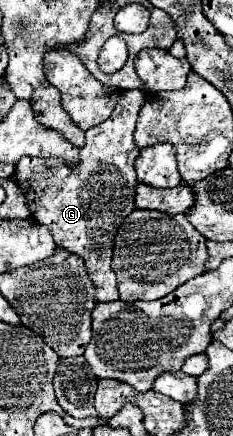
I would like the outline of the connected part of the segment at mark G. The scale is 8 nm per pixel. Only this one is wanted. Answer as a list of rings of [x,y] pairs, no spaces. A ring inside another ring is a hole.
[[[125,91],[111,117],[85,131],[85,145],[79,149],[79,163],[69,167],[55,157],[21,157],[17,163],[17,185],[23,189],[31,215],[49,229],[57,247],[77,253],[97,287],[97,301],[117,301],[117,281],[111,269],[111,251],[117,225],[135,209],[137,177],[133,161],[139,147],[133,143],[135,121],[145,93]]]

